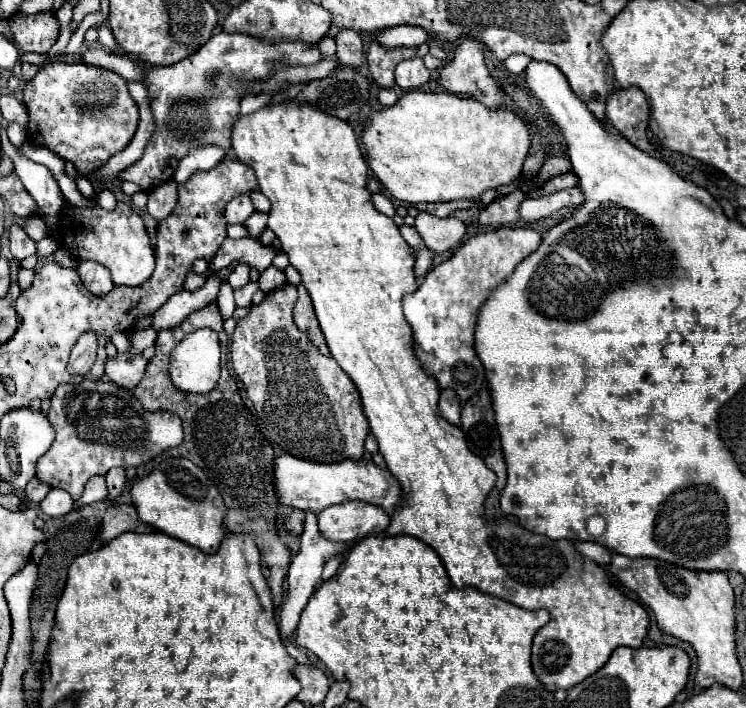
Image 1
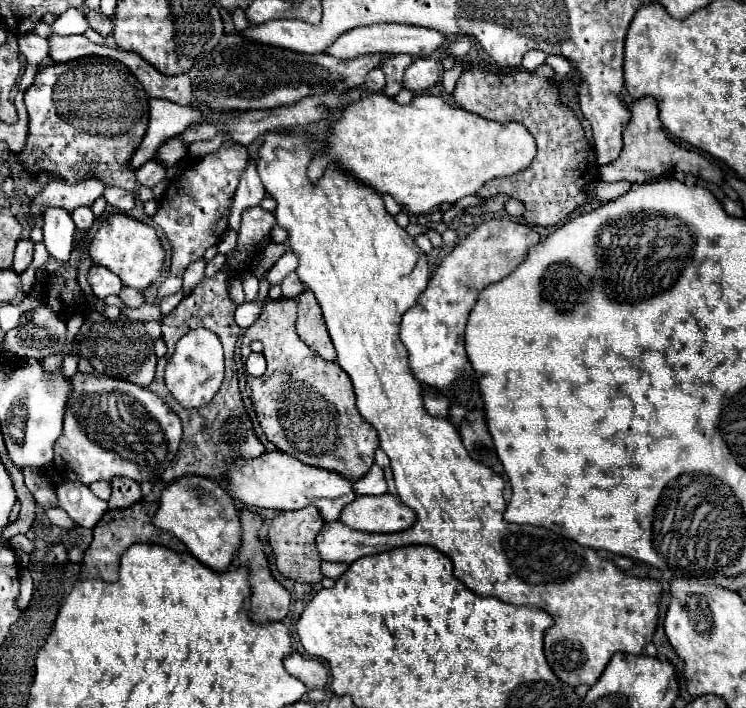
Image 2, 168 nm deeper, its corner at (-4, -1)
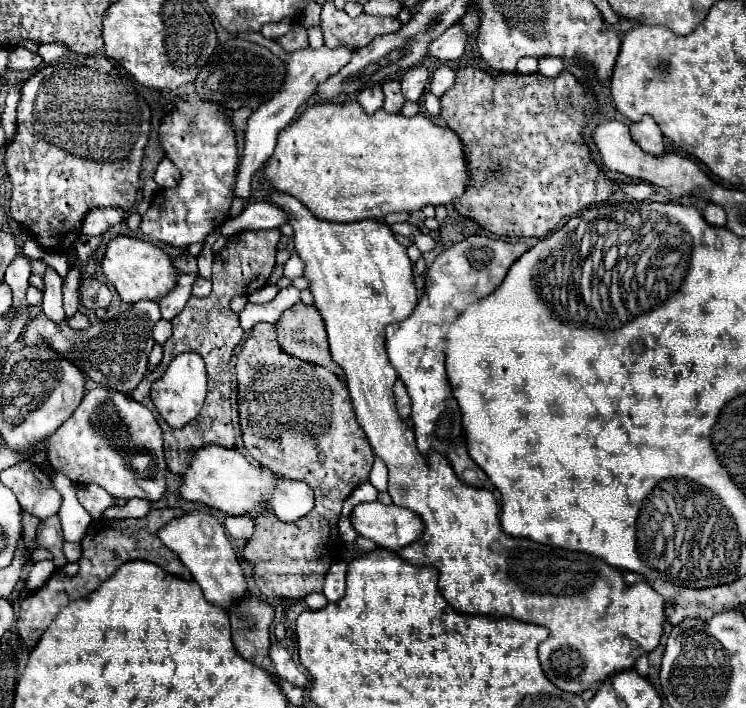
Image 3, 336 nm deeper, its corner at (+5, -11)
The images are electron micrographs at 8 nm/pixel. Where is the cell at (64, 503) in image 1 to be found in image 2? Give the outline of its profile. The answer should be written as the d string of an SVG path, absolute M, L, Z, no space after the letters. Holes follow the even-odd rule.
M63 480L57 486L59 506L71 516L71 520L83 528L93 528L107 510L107 502L97 498L85 484Z

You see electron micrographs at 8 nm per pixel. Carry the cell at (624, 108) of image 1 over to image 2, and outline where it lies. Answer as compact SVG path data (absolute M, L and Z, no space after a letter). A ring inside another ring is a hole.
M641 98L641 100L635 100L633 106L631 106L631 122L627 124L625 128L625 134L623 134L623 140L625 140L625 150L621 152L621 156L607 164L607 166L601 166L599 168L599 174L601 174L601 180L603 182L619 182L619 180L629 180L629 182L647 182L647 180L653 180L661 174L669 174L673 172L675 168L679 168L681 172L689 172L689 174L695 174L707 182L713 182L713 184L721 184L723 182L723 176L721 176L721 168L715 160L699 154L699 152L693 152L693 150L685 150L681 148L679 144L673 144L665 130L663 130L663 124L659 120L659 110L657 110L657 104L653 98Z

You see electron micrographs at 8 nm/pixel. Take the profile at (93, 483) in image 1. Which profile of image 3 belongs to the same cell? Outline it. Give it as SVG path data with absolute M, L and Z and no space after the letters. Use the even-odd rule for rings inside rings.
M88 484L88 486L80 486L78 488L78 500L80 504L92 512L92 516L98 520L102 518L102 512L110 506L116 504L116 498L112 498L104 488L100 486L94 486L94 484Z

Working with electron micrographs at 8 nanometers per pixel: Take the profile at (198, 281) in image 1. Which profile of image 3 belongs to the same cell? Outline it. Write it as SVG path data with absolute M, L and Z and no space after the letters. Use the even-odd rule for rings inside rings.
M180 256L174 266L182 272L182 274L198 274L198 268L196 268L196 258L192 256Z

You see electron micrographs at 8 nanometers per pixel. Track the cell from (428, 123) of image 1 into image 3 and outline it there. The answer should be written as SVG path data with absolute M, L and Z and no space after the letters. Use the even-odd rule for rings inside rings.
M348 102L344 106L338 104L312 104L306 108L306 112L292 122L288 128L284 128L278 134L278 146L272 154L272 158L266 164L266 178L272 184L274 190L278 192L286 192L294 198L298 198L316 218L324 218L324 220L332 220L332 222L356 222L356 220L364 220L364 218L374 218L374 220L382 220L386 214L392 212L420 212L424 206L446 206L452 204L456 198L460 198L464 194L464 188L468 186L470 174L468 174L468 164L464 158L464 144L460 142L460 138L456 136L456 132L452 132L450 128L438 126L436 122L432 122L430 116L426 114L416 114L416 116L402 116L402 114L388 114L384 110L378 110L376 114L366 114L364 108L358 102Z

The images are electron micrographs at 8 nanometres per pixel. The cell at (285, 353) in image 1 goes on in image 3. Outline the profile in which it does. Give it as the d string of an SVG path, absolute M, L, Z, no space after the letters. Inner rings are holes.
M262 322L250 330L236 358L236 376L240 428L246 450L252 454L254 460L260 462L260 466L270 468L276 476L302 480L316 494L314 508L296 522L284 524L278 522L276 516L272 516L272 512L262 512L254 520L254 534L244 548L244 558L254 566L254 580L264 596L302 600L308 594L322 590L324 574L328 572L330 564L334 560L340 560L344 554L344 542L340 540L340 534L336 530L342 502L350 496L350 492L356 486L368 480L374 464L374 452L364 436L364 430L356 424L346 384L322 366L284 354L276 340L274 324Z

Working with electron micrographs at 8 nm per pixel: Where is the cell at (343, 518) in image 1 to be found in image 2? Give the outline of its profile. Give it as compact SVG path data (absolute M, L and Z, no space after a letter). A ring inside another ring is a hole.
M359 496L343 508L341 522L365 532L403 532L415 524L415 512L399 496Z

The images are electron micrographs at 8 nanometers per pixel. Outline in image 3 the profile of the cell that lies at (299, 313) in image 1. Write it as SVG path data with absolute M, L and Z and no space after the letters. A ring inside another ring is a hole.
M298 302L288 308L276 322L280 348L292 356L304 358L306 362L328 368L334 374L342 374L338 364L332 364L328 356L328 340L324 340L324 322L316 308Z

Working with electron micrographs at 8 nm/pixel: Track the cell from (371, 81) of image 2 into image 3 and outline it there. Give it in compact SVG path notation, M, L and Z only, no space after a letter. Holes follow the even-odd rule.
M376 86L376 88L364 90L364 96L358 96L358 102L362 104L362 108L364 108L368 114L374 114L376 110L382 108L382 88Z

